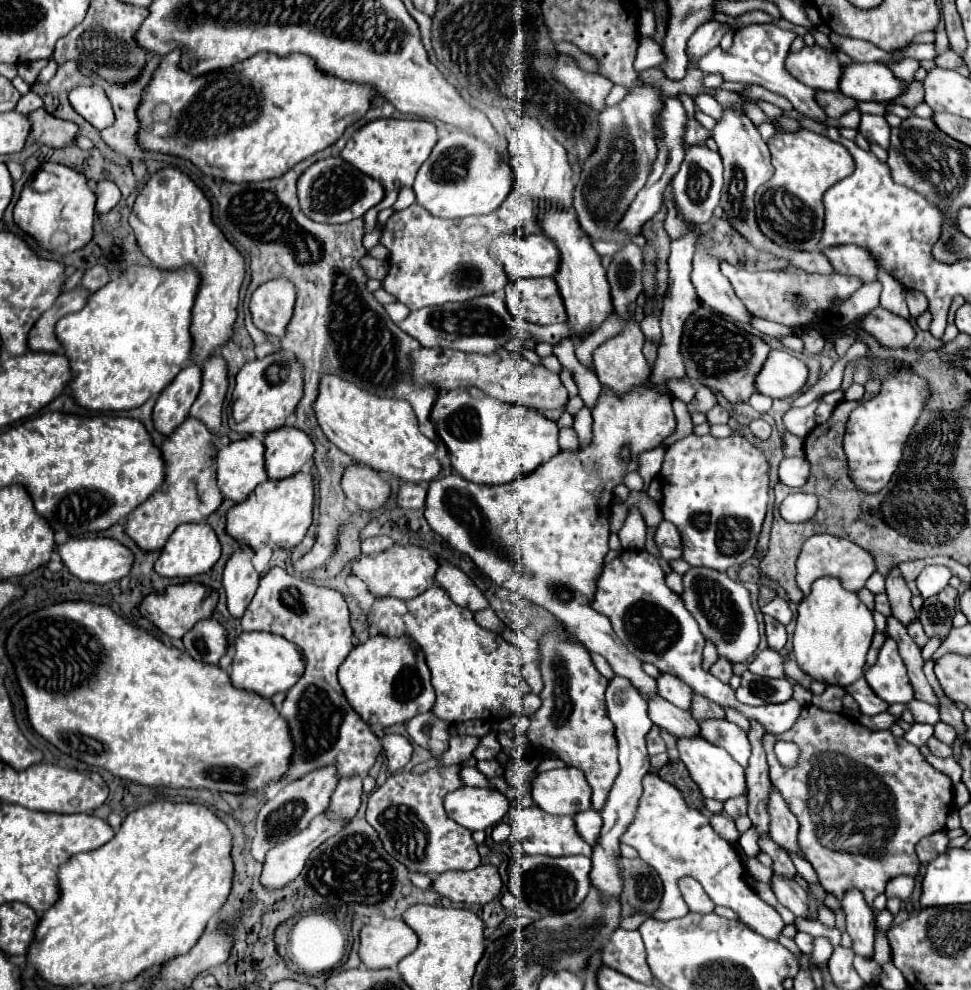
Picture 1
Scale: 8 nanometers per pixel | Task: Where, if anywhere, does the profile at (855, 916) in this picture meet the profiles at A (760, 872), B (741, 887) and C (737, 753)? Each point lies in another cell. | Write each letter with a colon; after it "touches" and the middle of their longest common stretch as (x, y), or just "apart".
A: apart
B: apart
C: apart

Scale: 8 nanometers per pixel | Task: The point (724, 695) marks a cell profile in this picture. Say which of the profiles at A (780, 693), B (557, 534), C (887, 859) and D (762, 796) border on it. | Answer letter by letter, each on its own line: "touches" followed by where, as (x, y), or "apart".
A: touches (758, 705)
B: touches (612, 627)
C: touches (789, 728)
D: touches (760, 724)

